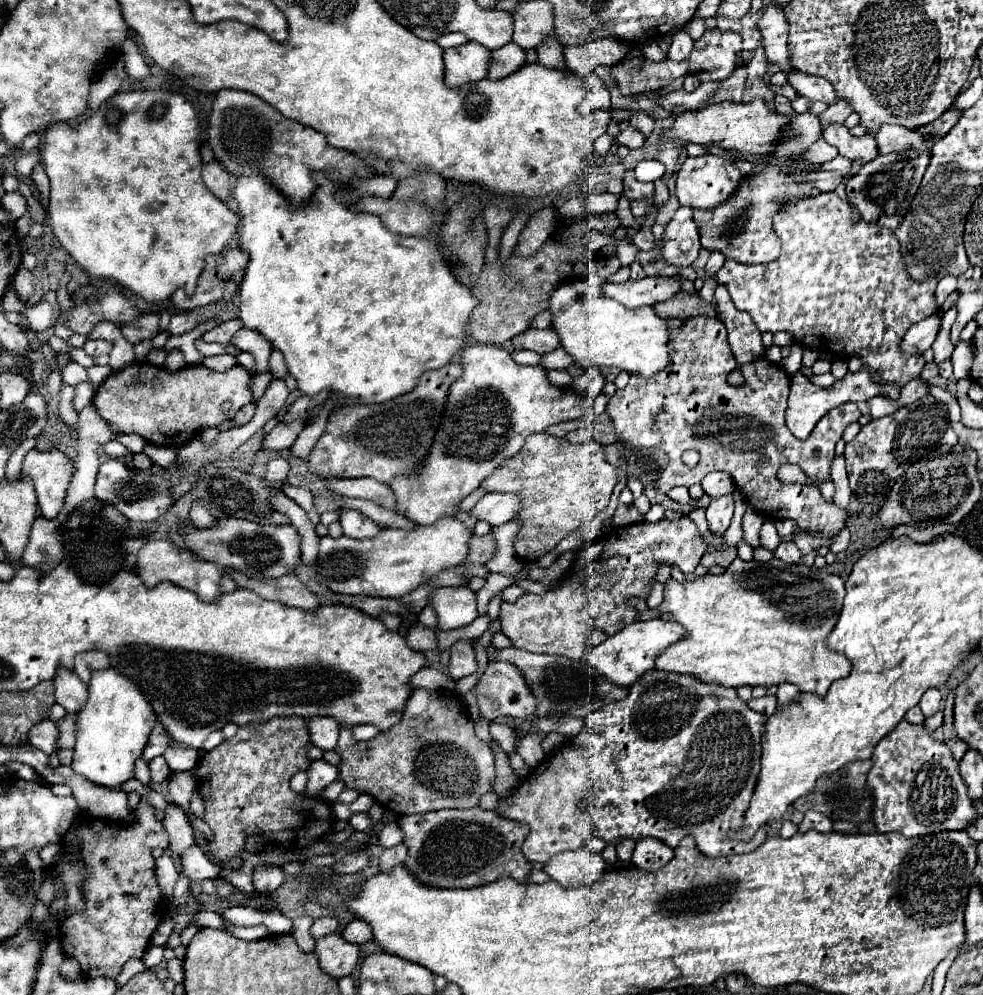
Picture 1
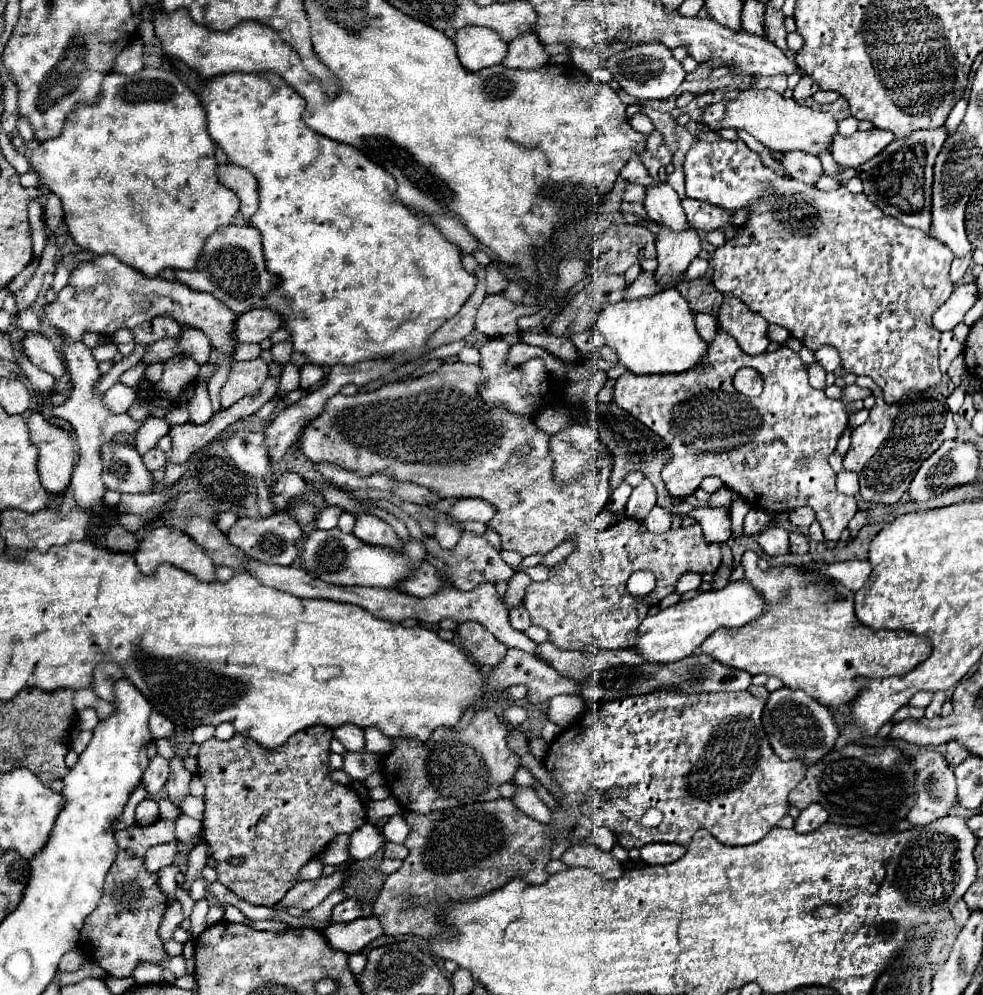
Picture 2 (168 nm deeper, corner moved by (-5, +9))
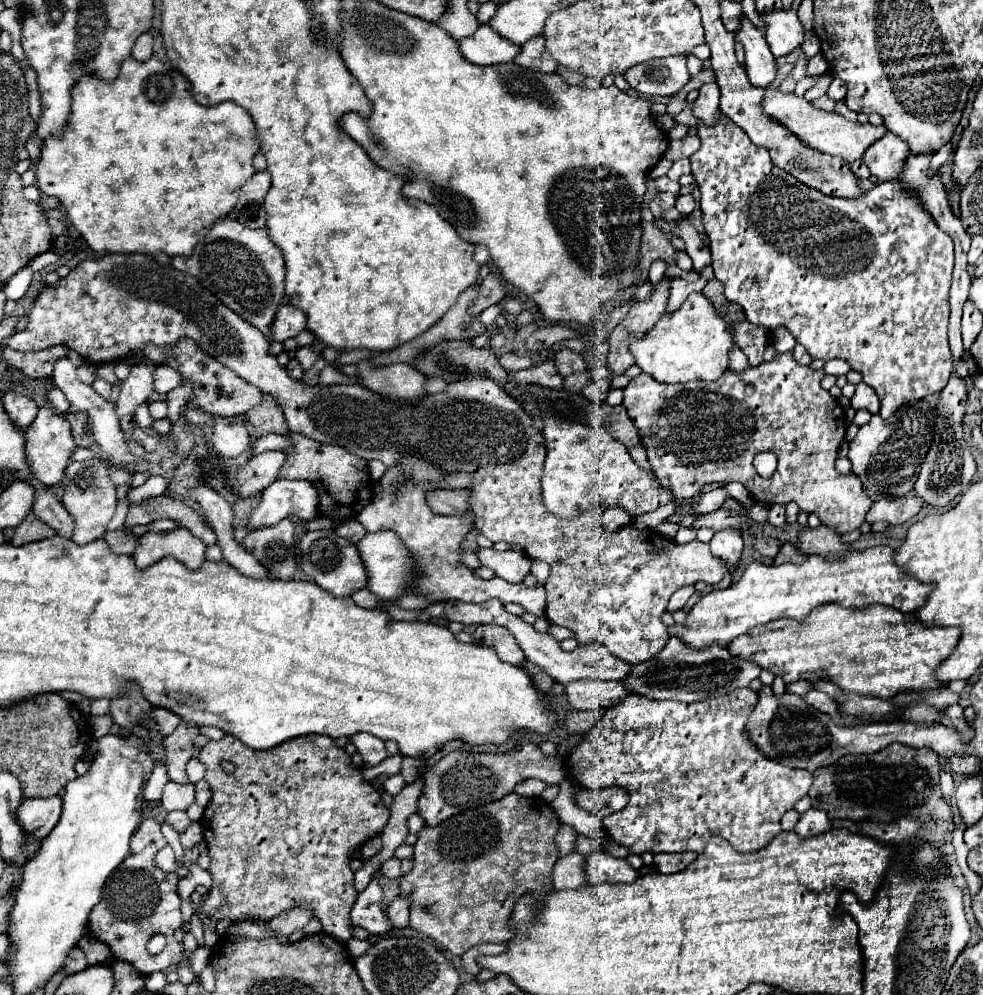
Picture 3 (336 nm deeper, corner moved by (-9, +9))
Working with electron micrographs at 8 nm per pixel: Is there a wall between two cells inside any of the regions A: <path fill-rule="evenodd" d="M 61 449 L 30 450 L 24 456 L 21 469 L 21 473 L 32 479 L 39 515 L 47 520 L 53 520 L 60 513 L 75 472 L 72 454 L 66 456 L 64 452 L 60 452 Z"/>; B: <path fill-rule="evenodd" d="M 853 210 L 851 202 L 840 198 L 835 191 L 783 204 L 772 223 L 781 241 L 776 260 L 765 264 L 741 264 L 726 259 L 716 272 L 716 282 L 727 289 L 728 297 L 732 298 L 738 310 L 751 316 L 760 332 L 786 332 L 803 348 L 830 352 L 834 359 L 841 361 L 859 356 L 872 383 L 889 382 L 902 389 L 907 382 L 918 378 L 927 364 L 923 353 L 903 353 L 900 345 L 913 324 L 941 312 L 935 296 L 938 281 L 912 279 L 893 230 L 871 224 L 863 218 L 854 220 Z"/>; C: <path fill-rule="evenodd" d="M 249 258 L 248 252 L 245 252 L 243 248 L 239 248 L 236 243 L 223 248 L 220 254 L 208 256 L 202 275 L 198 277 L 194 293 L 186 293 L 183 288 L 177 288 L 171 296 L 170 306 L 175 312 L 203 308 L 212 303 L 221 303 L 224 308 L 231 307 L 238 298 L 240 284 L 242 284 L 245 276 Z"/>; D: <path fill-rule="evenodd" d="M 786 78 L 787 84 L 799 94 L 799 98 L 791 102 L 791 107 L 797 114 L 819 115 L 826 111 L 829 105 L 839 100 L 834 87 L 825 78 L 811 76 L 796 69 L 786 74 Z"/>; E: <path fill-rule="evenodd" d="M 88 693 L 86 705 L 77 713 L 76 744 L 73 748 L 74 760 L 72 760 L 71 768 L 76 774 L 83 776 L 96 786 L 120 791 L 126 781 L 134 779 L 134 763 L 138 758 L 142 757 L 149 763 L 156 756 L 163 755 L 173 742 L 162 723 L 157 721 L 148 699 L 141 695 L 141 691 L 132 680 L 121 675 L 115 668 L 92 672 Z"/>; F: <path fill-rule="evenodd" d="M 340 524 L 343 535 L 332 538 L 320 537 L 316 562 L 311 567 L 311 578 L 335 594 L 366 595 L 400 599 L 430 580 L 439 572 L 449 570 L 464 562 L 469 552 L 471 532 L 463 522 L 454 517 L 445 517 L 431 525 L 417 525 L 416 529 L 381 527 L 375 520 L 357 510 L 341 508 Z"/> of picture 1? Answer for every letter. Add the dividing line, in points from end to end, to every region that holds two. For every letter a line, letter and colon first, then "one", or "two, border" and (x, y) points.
A: one
B: one
C: one
D: two, border (799, 96), (802, 95), (814, 101), (820, 100), (829, 104)
E: two, border (156, 720), (149, 731), (141, 756)
F: two, border (381, 527), (373, 537), (366, 539), (355, 539), (343, 535)

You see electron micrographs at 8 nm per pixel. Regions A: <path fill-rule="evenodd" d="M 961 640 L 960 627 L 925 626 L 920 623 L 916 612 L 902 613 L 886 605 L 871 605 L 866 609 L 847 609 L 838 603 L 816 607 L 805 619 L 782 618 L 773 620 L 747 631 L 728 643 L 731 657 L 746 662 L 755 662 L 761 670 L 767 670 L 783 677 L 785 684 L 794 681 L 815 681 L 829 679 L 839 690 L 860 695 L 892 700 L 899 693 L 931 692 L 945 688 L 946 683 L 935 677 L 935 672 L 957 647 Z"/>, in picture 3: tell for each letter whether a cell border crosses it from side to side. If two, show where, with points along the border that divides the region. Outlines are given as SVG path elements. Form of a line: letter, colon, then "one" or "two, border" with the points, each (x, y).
A: one

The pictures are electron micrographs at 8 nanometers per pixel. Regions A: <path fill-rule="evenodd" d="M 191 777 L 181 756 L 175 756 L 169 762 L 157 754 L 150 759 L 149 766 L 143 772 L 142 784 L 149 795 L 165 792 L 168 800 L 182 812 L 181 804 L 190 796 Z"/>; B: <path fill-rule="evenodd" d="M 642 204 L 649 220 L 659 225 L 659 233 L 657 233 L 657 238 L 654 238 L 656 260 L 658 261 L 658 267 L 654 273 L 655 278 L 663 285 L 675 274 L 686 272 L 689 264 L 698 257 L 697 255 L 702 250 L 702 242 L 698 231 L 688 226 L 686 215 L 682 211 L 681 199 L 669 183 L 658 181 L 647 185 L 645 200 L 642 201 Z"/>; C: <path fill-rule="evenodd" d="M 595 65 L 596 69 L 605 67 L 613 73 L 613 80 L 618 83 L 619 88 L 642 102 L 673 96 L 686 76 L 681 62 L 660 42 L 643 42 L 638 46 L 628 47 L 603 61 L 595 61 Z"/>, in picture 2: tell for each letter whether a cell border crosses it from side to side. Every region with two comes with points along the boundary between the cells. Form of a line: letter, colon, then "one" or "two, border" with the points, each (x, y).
A: two, border (169, 762), (169, 772), (163, 790)
B: two, border (687, 225), (684, 229), (679, 230), (672, 230), (664, 225), (659, 226)
C: one

